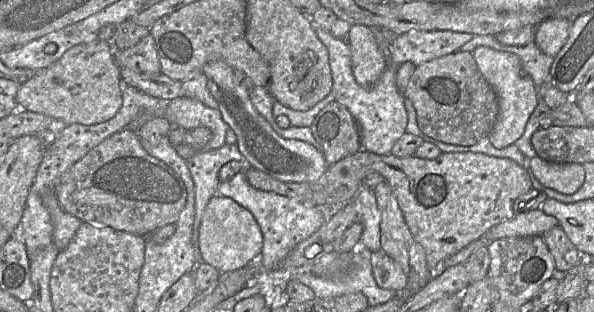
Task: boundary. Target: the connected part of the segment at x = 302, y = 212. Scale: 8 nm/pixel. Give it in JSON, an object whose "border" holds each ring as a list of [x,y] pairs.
{"border":[[[245,170],[226,182],[219,181],[217,194],[234,200],[255,217],[263,234],[263,248],[257,261],[266,269],[276,269],[281,265],[299,243],[316,233],[335,212],[332,208],[319,208],[274,192],[256,189],[248,182]]]}

